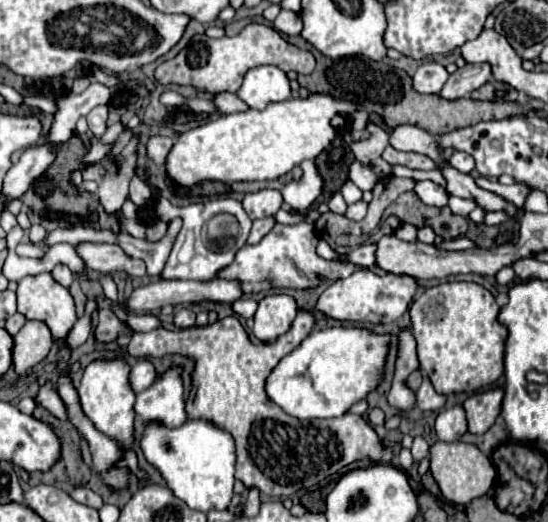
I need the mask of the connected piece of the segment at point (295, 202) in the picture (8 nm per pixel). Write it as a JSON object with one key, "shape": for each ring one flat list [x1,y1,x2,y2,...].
{"shape":[[304,160,300,168,304,170,302,178,288,182,280,192,286,204,298,208,300,212,306,212,310,204,322,194,322,176,318,174,314,160]]}

